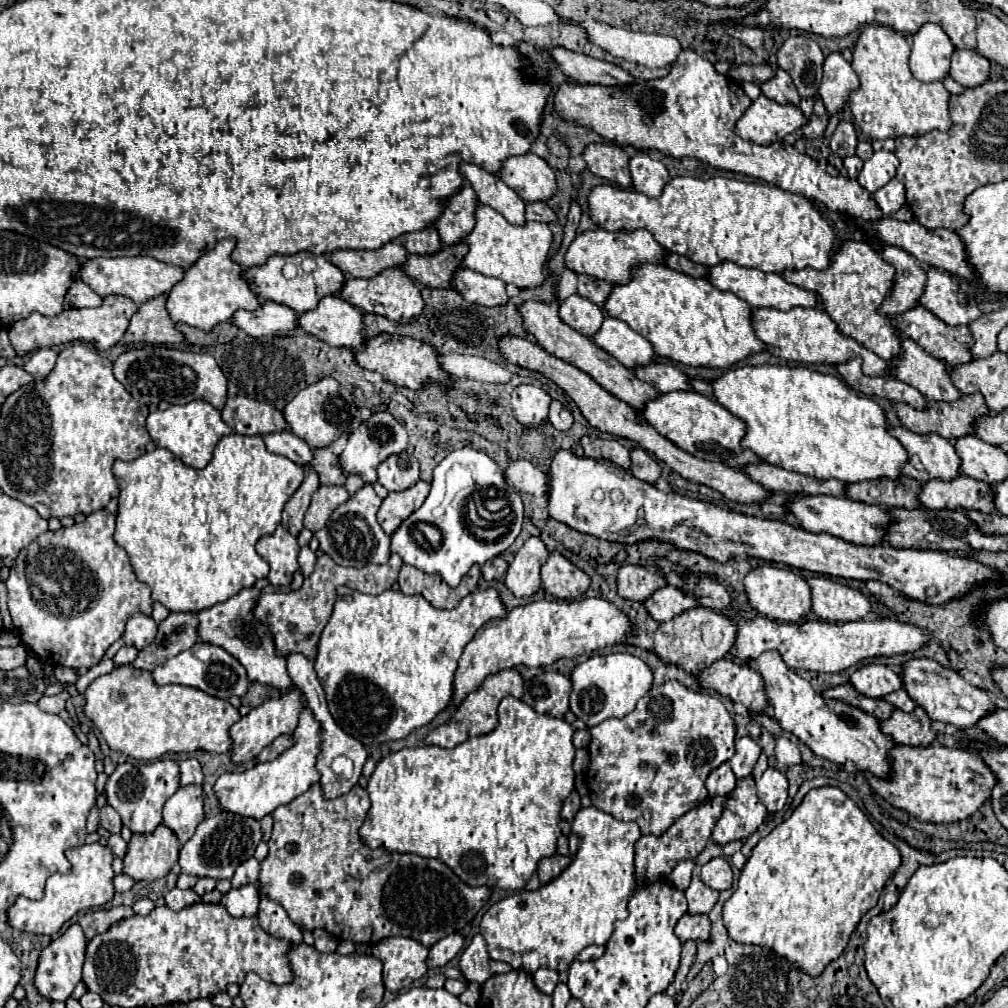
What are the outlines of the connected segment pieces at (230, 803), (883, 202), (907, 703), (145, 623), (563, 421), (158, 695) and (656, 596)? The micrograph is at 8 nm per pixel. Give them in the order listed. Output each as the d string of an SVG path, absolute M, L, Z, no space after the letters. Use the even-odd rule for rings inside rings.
M306 702L300 712L300 722L296 730L290 734L290 738L294 740L294 744L288 750L284 750L276 760L256 764L254 768L244 770L240 774L222 774L218 778L214 790L222 804L222 810L260 820L266 814L272 814L278 806L292 802L294 798L304 794L314 782L320 780L320 772L316 770L316 758L320 754L322 744L322 726L314 718Z
M892 178L886 186L882 186L880 190L876 190L872 194L874 202L878 204L878 208L882 210L884 216L892 216L896 210L900 210L900 206L906 202L904 200L904 186Z
M896 690L896 692L890 692L888 696L884 696L886 702L890 702L894 708L900 708L904 712L912 712L912 708L916 706L916 702L908 696L908 692L904 690Z
M136 614L126 622L126 630L120 636L120 644L142 650L148 644L152 644L154 636L156 636L156 622L150 616Z
M552 400L550 404L550 414L548 414L548 422L556 428L556 430L568 430L574 422L572 414L568 412L568 408L562 406L562 402L558 400Z
M118 666L110 674L98 676L84 692L84 714L94 722L94 726L102 732L110 750L118 750L136 760L156 760L168 752L194 752L198 748L208 752L228 752L232 742L228 736L228 728L240 720L238 710L220 698L214 698L198 688L166 684L158 686L152 680L148 670L138 670L134 666Z
M664 586L658 588L650 598L646 598L644 606L656 622L668 622L680 612L696 608L696 600L692 600L692 596L680 592L674 586Z

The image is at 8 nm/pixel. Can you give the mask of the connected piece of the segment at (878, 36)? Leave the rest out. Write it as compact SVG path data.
M872 24L866 26L854 46L852 68L860 78L860 88L850 94L850 110L862 134L870 140L920 136L932 130L946 132L952 122L948 114L950 92L942 82L920 82L908 68L910 44L904 34Z

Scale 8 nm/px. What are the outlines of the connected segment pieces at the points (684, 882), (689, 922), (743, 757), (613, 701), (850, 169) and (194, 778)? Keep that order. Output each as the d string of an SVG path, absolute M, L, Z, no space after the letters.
M682 860L670 874L670 882L678 888L678 890L686 890L692 878L692 870L694 870L694 862L692 860Z
M684 914L674 928L674 934L680 938L680 942L706 940L708 932L710 932L710 920L706 914L700 914L700 916Z
M738 738L736 740L736 754L730 758L730 768L736 774L736 778L744 778L752 774L752 768L760 756L760 746L750 738Z
M612 652L612 654L592 656L586 662L578 664L572 670L570 680L572 680L570 710L586 726L596 726L606 718L624 718L626 714L630 714L636 708L636 702L650 690L652 672L636 656L624 652Z
M850 156L850 158L844 158L844 168L846 168L846 174L848 178L856 178L860 168L862 168L862 160L858 156Z
M188 758L180 762L180 786L190 786L190 784L198 784L202 786L204 782L204 774L202 774L202 766L196 758Z

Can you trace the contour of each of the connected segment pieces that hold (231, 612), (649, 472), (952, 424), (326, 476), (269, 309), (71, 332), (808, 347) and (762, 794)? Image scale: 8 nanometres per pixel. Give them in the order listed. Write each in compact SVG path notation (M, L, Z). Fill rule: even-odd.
M244 588L230 600L196 612L198 622L200 622L198 624L198 640L206 642L206 644L220 646L228 654L232 654L246 668L248 678L252 682L260 682L270 688L286 692L286 690L292 690L294 682L286 670L286 656L278 656L278 652L276 652L274 636L272 636L268 624L266 622L260 624L260 620L254 616L258 596L260 596L260 592L256 588Z
M636 448L630 452L630 458L632 458L632 466L630 466L632 476L650 484L654 484L660 478L660 466L652 454L648 454L642 448Z
M980 392L962 394L954 402L930 402L930 406L924 408L924 410L914 410L914 408L910 408L904 402L894 402L894 412L900 418L902 426L908 428L910 432L916 432L916 434L932 434L932 432L938 432L938 436L942 436L946 440L956 440L960 436L972 434L974 432L974 426L972 426L974 420L978 416L990 414L990 410L986 408L984 398L980 396Z
M314 448L312 450L312 460L308 466L304 466L304 470L316 470L320 484L338 484L342 486L346 476L344 472L340 472L340 462L338 456L330 450L330 448Z
M262 302L256 310L238 310L232 316L232 324L244 330L250 336L262 338L262 336L276 336L280 330L292 330L296 328L298 314L292 312L292 308L276 302Z
M110 294L110 296L102 298L102 304L98 308L80 308L80 310L72 308L72 310L64 310L58 316L44 316L40 312L32 312L28 318L16 320L10 326L8 338L18 356L26 356L38 348L62 346L62 344L68 344L74 340L92 344L96 350L108 350L124 336L128 322L130 322L132 314L136 312L136 308L138 306L132 300L128 300L126 296Z
M754 308L750 318L752 318L752 328L756 332L756 338L766 344L766 350L772 356L802 362L802 364L806 362L808 364L838 364L838 362L846 362L860 356L864 374L868 376L886 374L886 362L874 352L860 346L856 340L840 334L832 318L822 308L792 308L788 312L782 312L776 308Z
M768 768L760 780L756 780L756 790L758 790L758 798L760 802L770 810L782 810L782 806L786 804L788 798L788 780L786 776L776 770L776 768Z

